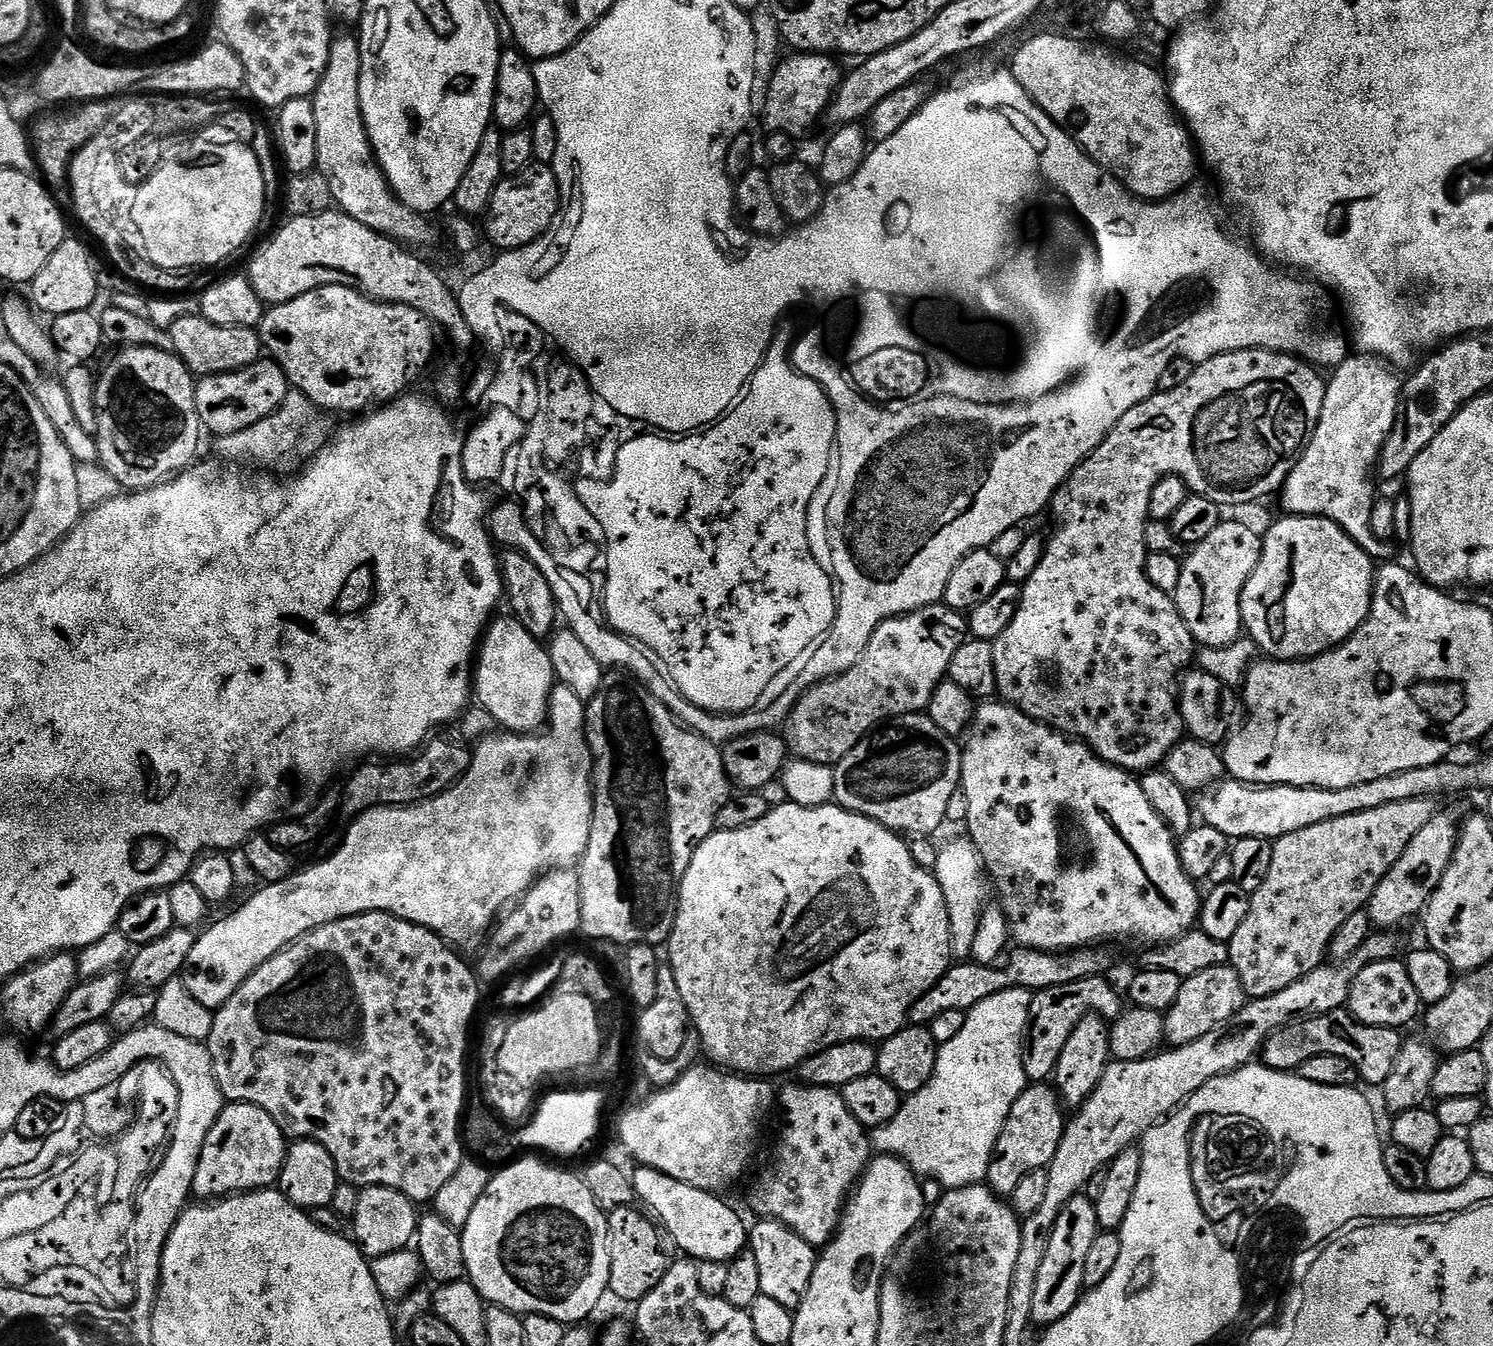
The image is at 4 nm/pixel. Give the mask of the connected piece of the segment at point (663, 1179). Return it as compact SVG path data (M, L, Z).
M640 1166L635 1170L637 1172L633 1171L631 1178L637 1201L659 1221L667 1235L668 1232L672 1235L673 1242L684 1251L681 1253L685 1257L693 1261L709 1260L728 1264L745 1251L750 1240L749 1229L746 1224L744 1228L739 1214L726 1201L720 1200L724 1198L717 1193L678 1182L653 1168Z

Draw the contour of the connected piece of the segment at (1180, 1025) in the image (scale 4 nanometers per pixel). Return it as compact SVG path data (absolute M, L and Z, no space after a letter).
M1231 966L1202 970L1202 974L1189 976L1181 983L1178 998L1164 1016L1164 1039L1172 1046L1194 1042L1202 1034L1227 1024L1245 1003L1244 987Z

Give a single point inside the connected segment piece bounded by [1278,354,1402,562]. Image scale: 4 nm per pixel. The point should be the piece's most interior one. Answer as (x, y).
(1333, 477)

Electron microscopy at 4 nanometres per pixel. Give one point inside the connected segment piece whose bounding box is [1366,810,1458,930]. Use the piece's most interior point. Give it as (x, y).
(1405, 890)

